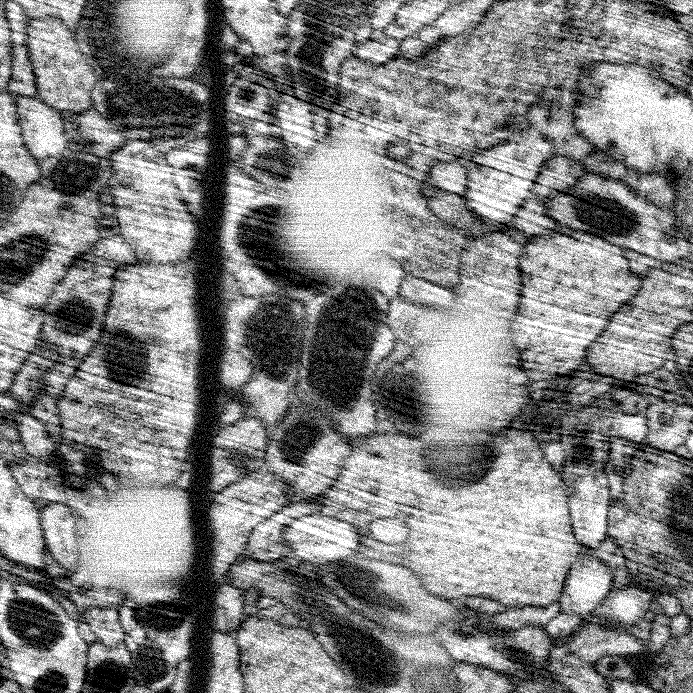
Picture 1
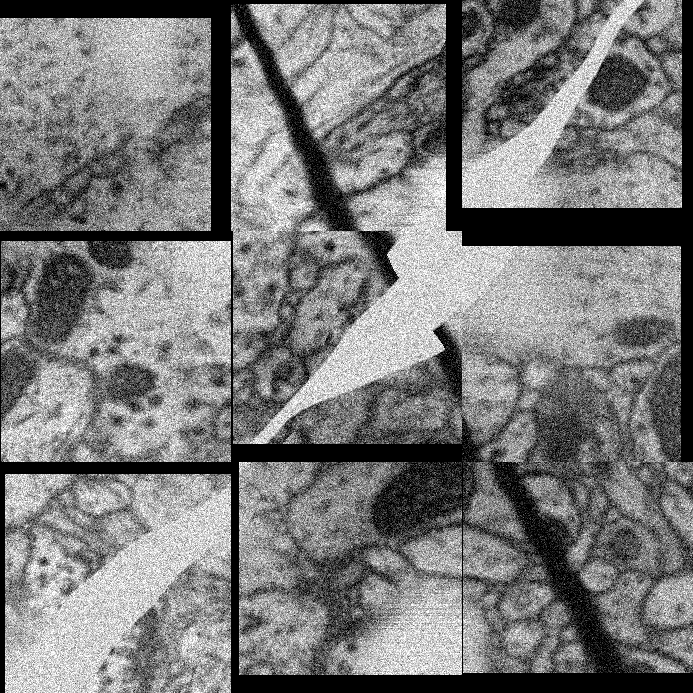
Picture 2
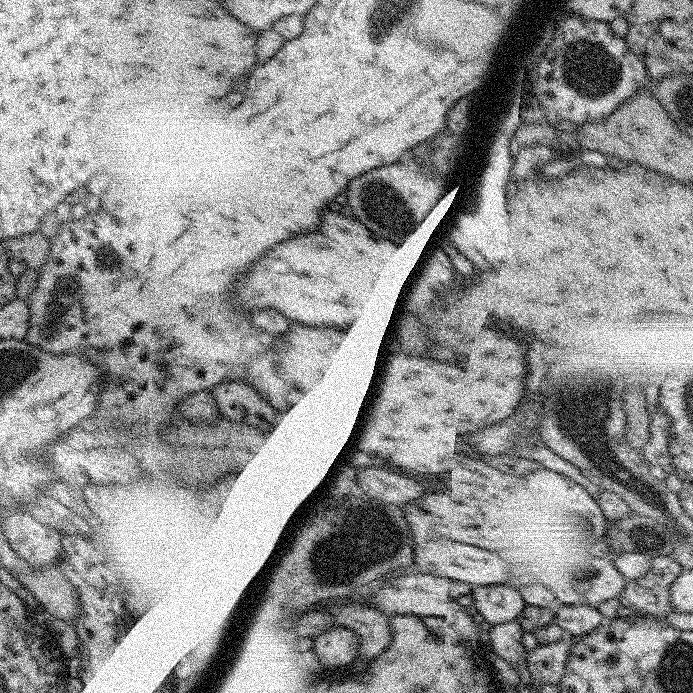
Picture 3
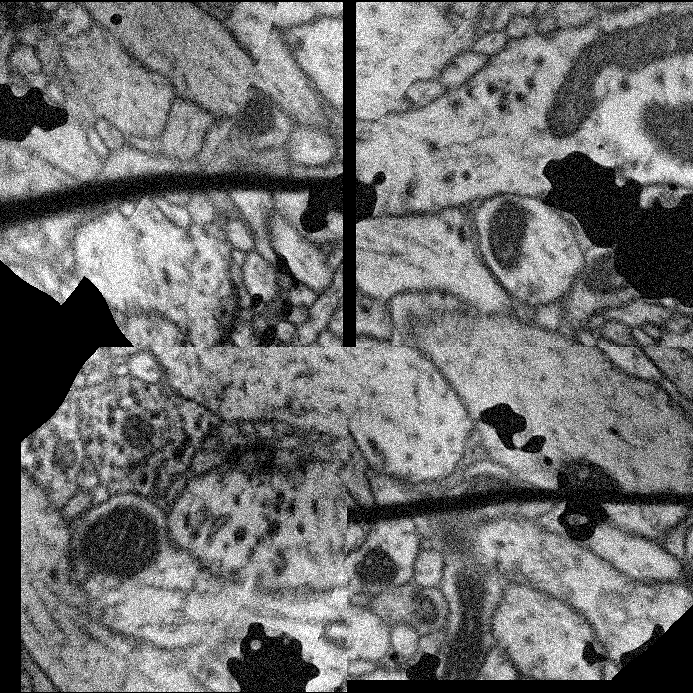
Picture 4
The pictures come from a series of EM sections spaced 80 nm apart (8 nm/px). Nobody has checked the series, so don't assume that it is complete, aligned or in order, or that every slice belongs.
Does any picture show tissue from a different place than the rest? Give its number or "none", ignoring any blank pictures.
1

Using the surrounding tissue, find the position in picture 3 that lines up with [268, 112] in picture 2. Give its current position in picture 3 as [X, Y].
[284, 128]

